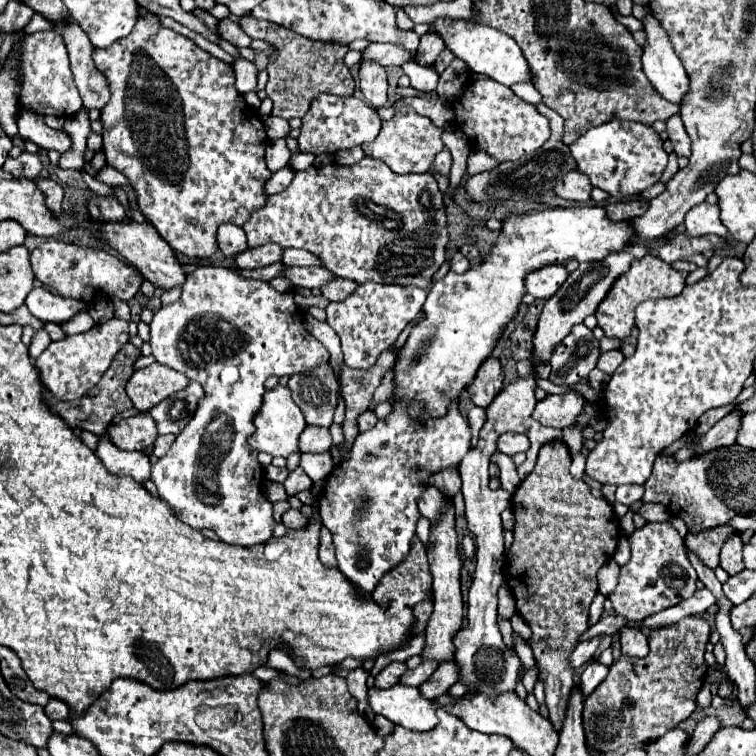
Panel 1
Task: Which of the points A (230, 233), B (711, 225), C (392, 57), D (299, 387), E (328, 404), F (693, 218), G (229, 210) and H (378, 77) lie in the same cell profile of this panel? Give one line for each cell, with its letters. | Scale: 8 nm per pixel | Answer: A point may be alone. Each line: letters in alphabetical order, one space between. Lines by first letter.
A
B F
C
D E
G
H

